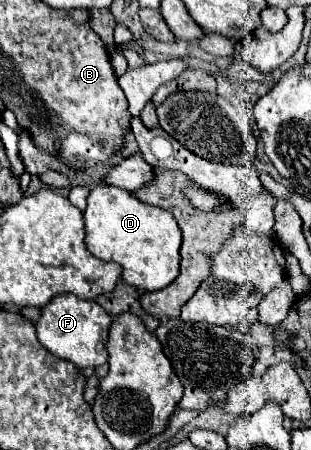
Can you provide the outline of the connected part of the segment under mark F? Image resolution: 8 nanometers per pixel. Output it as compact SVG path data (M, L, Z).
M59 294L41 310L35 328L39 342L53 352L53 356L67 360L77 368L95 368L107 362L105 342L111 322L111 316L97 302L85 302L73 294Z

